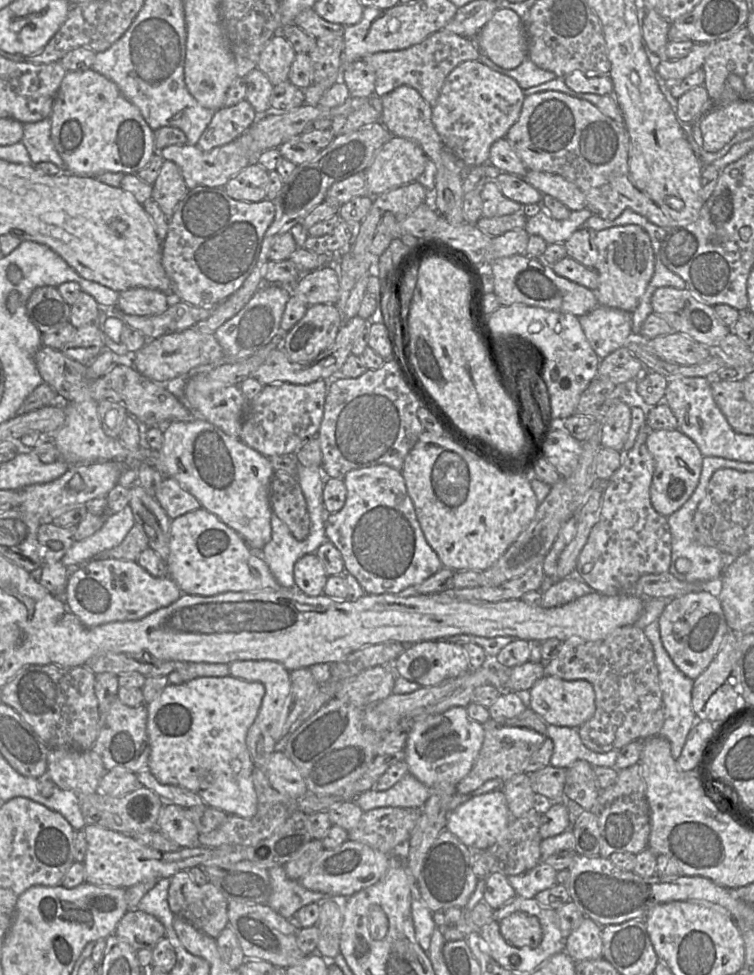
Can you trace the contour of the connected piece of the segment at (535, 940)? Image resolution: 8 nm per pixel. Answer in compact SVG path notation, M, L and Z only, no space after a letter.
M527 913L510 914L499 922L500 932L512 946L536 947L543 938L543 931L537 917Z

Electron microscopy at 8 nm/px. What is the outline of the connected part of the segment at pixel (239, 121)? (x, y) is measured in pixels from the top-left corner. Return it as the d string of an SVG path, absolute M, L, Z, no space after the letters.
M243 99L234 106L216 110L197 145L203 151L233 142L246 132L258 118L252 105Z

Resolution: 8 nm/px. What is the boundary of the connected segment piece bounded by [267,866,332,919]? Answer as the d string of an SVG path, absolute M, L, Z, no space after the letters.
M284 866L268 870L272 893L267 905L286 919L290 919L303 906L331 898L331 895L305 888L298 880L290 879Z

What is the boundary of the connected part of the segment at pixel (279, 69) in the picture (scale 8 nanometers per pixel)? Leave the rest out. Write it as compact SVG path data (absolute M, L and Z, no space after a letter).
M278 33L270 39L261 52L257 68L268 77L273 86L276 86L289 81L289 72L295 56L296 52L292 45L281 33Z

